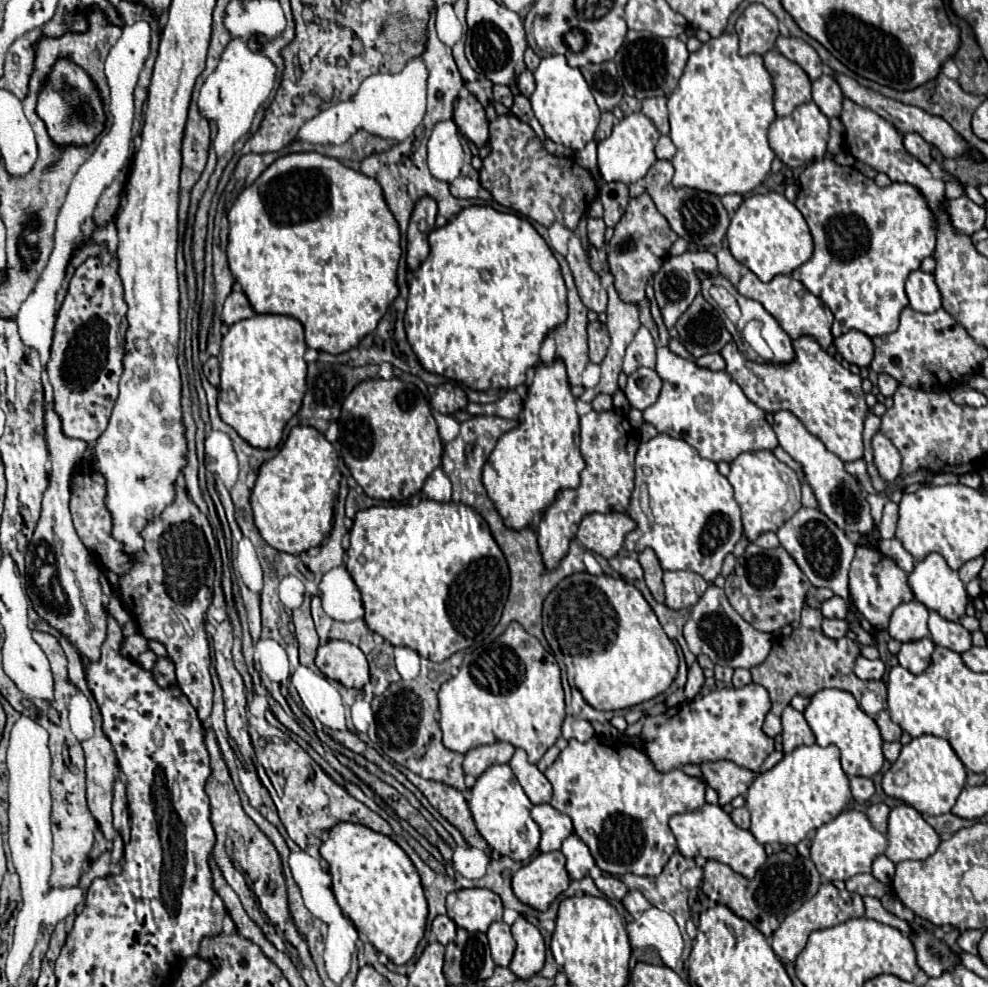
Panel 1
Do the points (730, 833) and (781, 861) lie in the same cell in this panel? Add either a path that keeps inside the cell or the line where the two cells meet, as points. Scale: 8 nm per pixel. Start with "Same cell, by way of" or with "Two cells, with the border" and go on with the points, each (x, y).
Two cells, with the border (754, 878), (756, 877), (758, 870), (760, 870), (760, 868), (766, 863), (766, 860), (769, 857)

